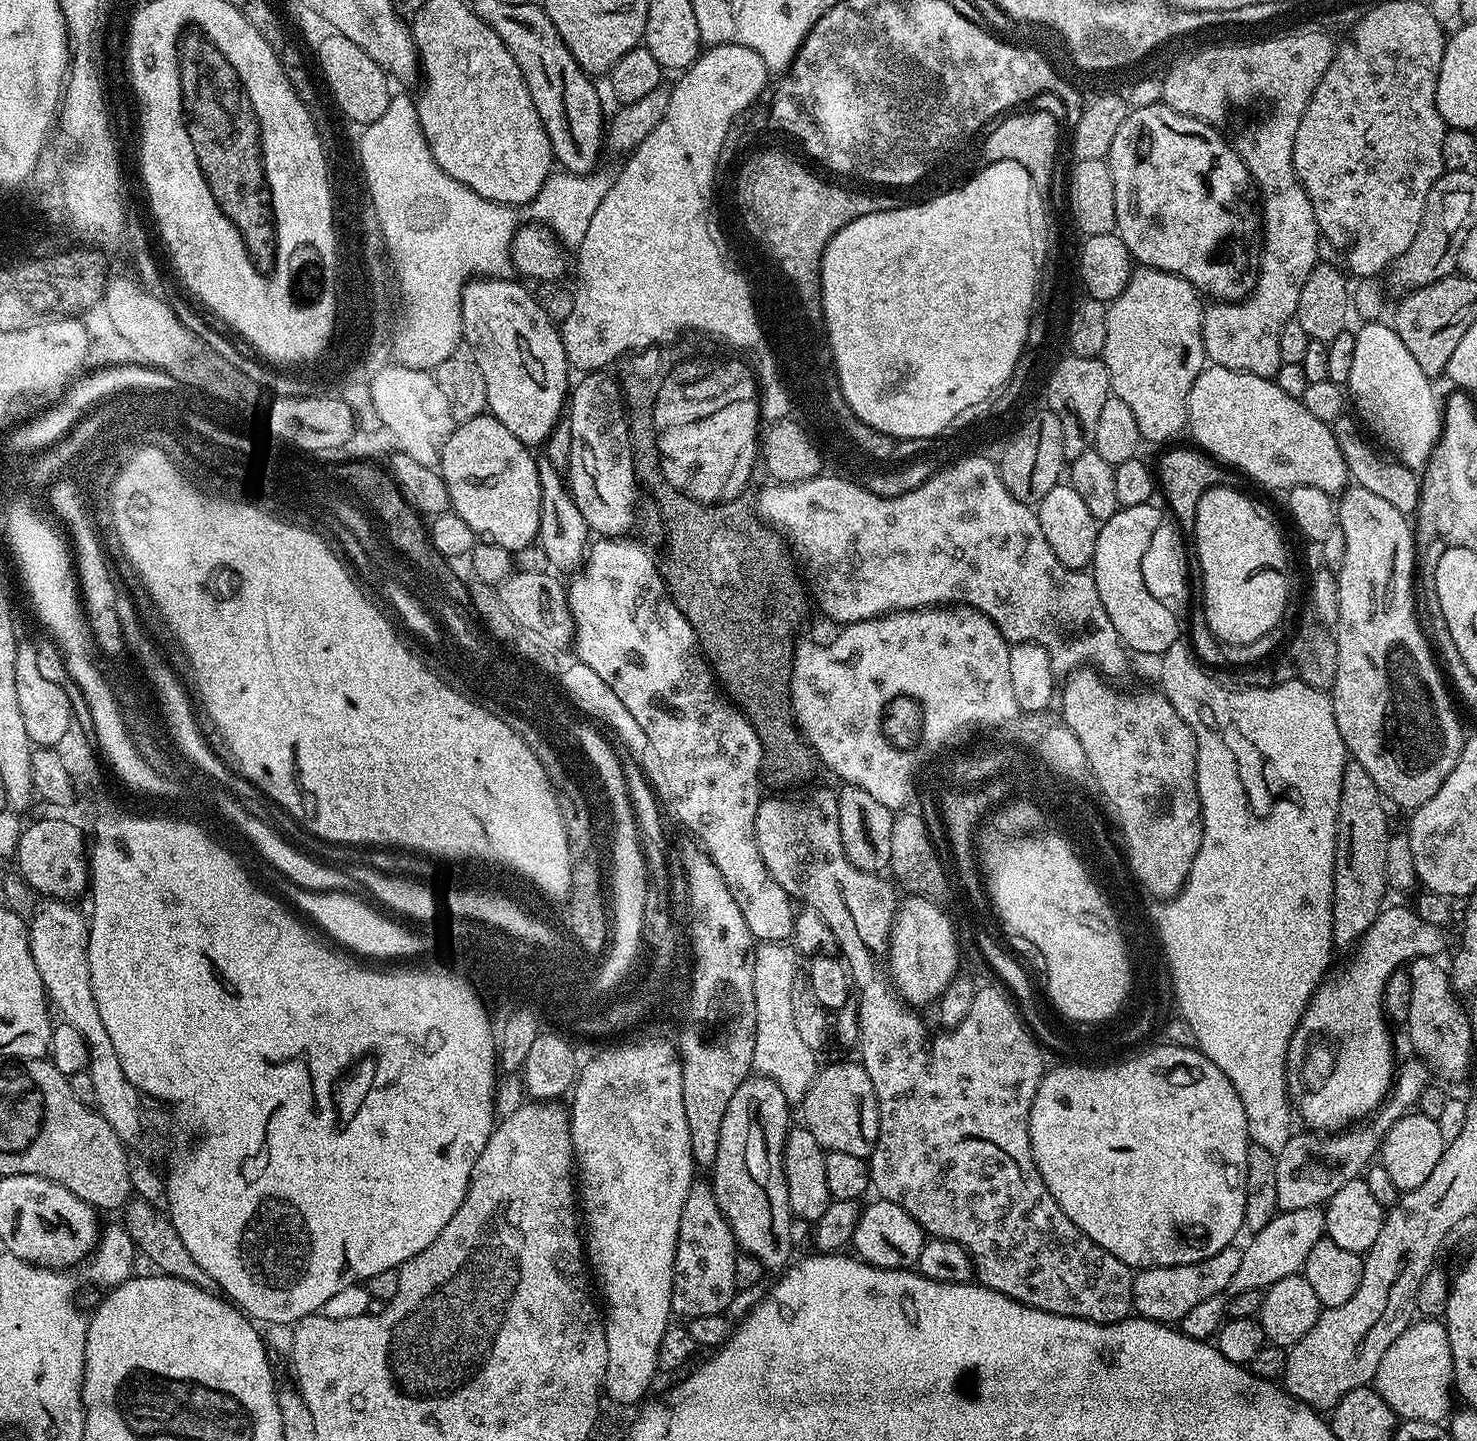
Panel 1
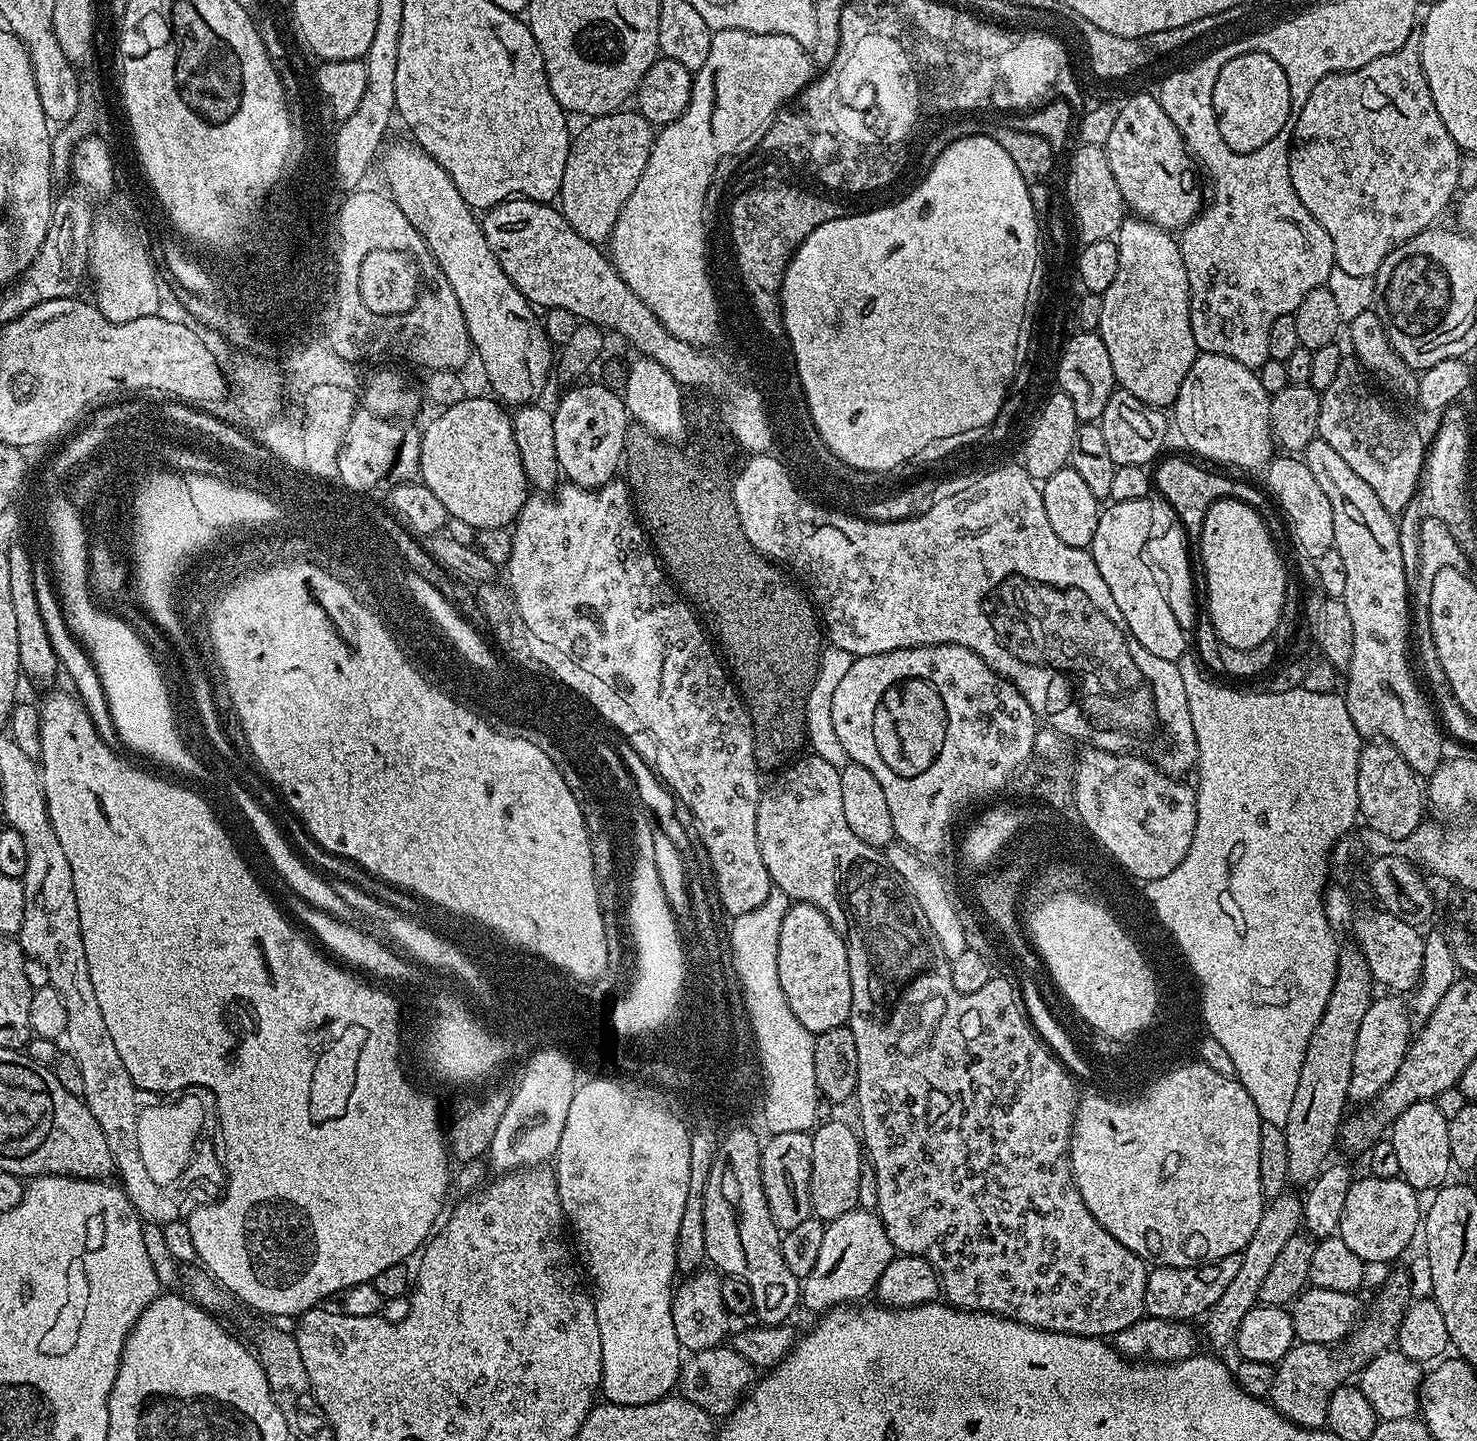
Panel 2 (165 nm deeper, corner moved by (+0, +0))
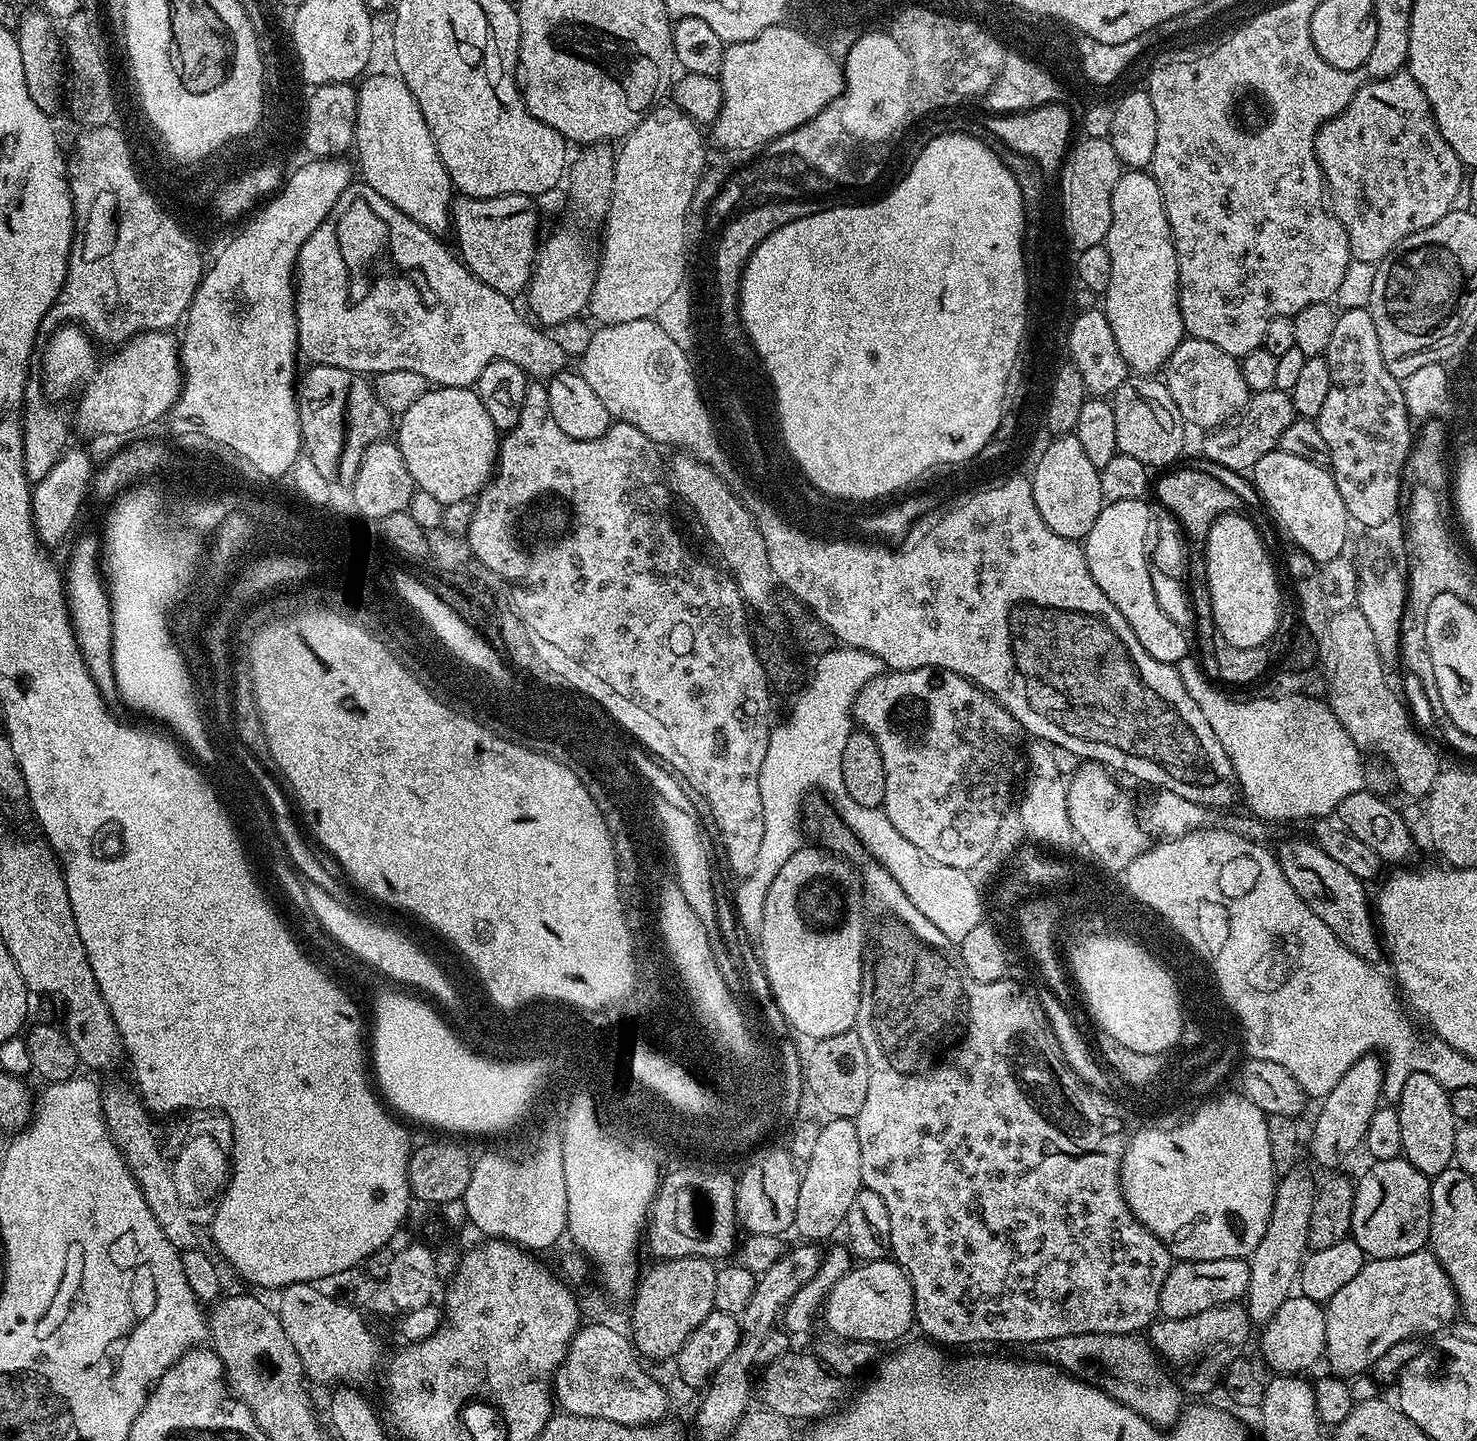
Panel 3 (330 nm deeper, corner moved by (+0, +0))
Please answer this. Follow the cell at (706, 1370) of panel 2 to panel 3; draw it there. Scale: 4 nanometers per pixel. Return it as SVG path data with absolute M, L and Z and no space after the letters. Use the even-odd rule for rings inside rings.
M792 1350L771 1361L765 1368L768 1369L761 1376L759 1373L758 1376L759 1403L774 1414L782 1414L790 1422L797 1422L796 1420L815 1421L819 1417L837 1411L845 1399L845 1381L835 1372L825 1368L815 1355L803 1356L802 1353Z

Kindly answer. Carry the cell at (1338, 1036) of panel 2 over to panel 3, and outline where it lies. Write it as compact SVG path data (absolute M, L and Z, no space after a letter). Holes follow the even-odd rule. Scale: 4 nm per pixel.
M1303 1166L1291 1168L1285 1176L1279 1177L1276 1181L1276 1197L1272 1203L1272 1213L1270 1222L1266 1226L1266 1234L1262 1234L1262 1242L1253 1250L1248 1260L1250 1270L1250 1282L1246 1293L1246 1307L1248 1309L1248 1319L1253 1325L1263 1326L1268 1323L1268 1319L1286 1302L1288 1297L1293 1295L1300 1278L1300 1268L1304 1264L1304 1257L1309 1251L1308 1235L1310 1234L1310 1210L1314 1210L1314 1198L1318 1191L1317 1181L1312 1181L1312 1176Z

